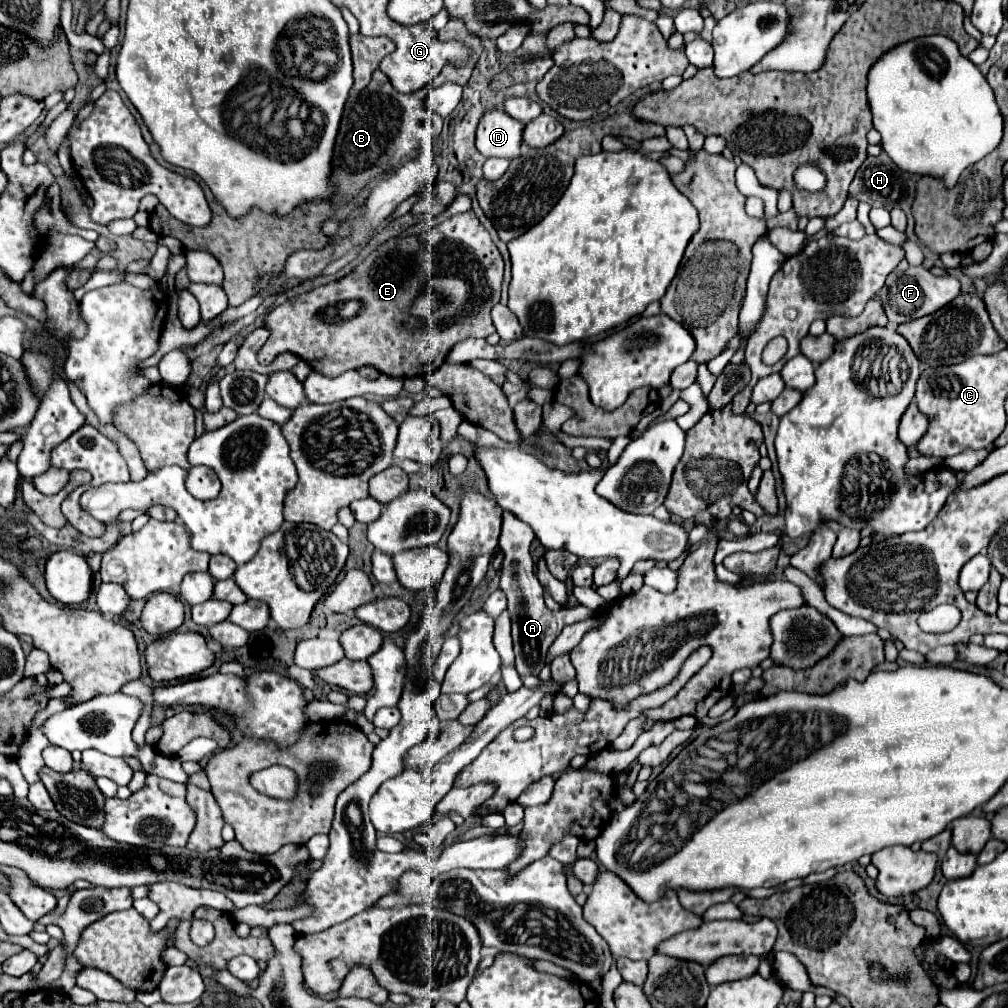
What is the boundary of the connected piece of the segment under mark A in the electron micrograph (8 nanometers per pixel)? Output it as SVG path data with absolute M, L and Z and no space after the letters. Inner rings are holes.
M504 512L502 534L500 534L500 548L504 552L500 588L508 596L508 612L512 616L512 640L514 640L514 652L516 652L516 670L520 676L540 674L546 662L546 652L552 646L554 638L560 634L564 624L574 624L574 622L594 616L594 612L582 604L560 610L560 612L546 608L542 586L538 584L538 578L534 576L534 560L530 558L530 544L534 538L536 534L534 530L530 530L526 522L518 520L512 512Z

